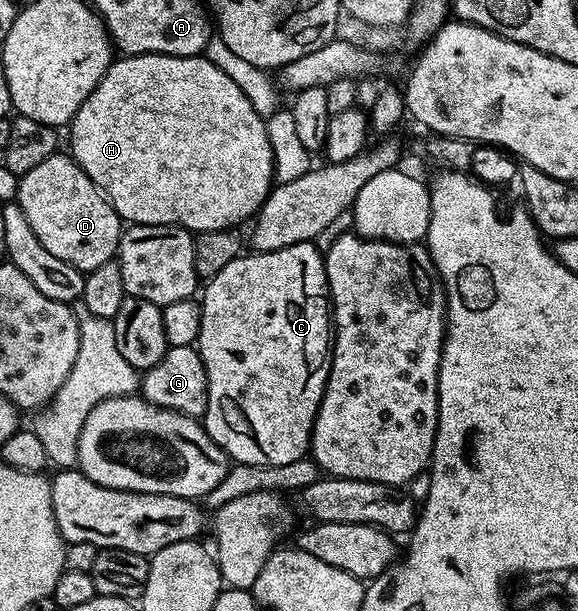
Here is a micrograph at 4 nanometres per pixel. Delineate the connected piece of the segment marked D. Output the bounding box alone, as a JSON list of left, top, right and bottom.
[18,152,122,272]

